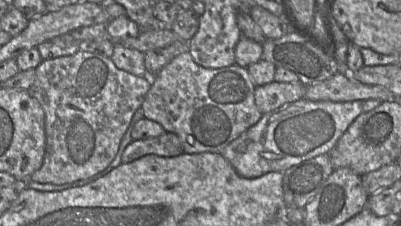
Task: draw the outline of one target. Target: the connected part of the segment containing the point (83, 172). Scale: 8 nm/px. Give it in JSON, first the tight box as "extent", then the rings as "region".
{"extent":[27,50,151,185],"region":[[[79,50],[70,56],[43,60],[36,68],[35,81],[27,92],[39,102],[45,113],[45,153],[42,166],[29,181],[61,185],[89,178],[106,169],[114,160],[151,85],[149,76],[136,76],[121,70],[103,54]]]}

